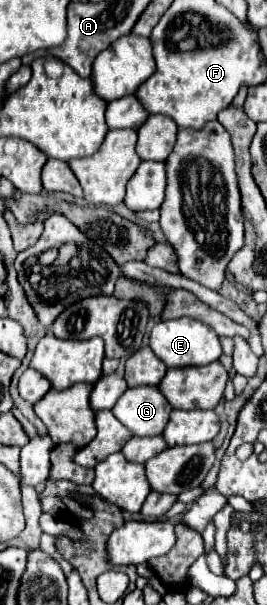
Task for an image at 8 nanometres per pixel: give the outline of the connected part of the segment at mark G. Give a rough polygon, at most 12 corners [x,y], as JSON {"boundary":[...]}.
{"boundary":[[158,387],[128,389],[112,409],[138,437],[162,435],[172,407]]}

